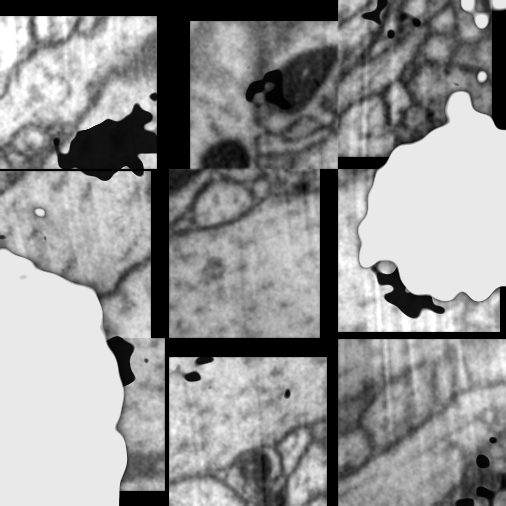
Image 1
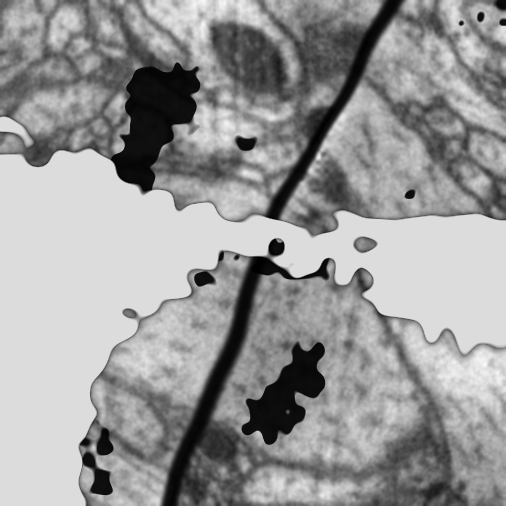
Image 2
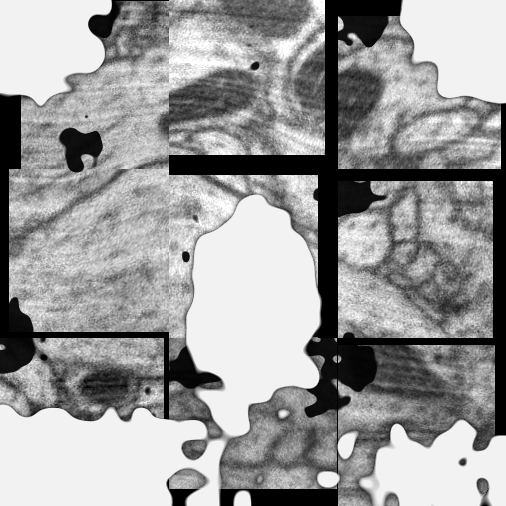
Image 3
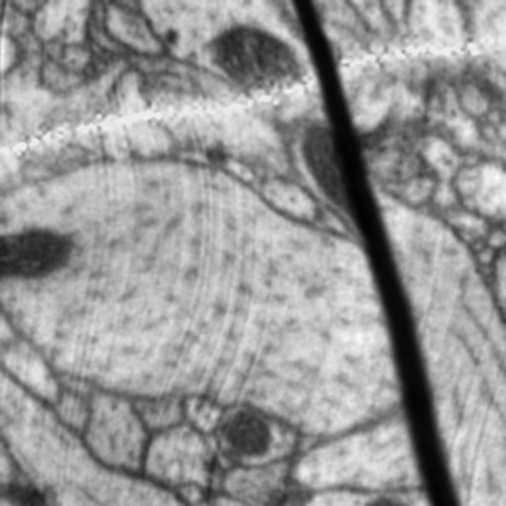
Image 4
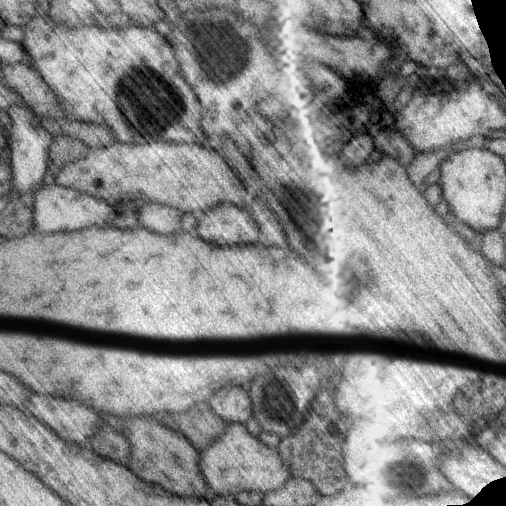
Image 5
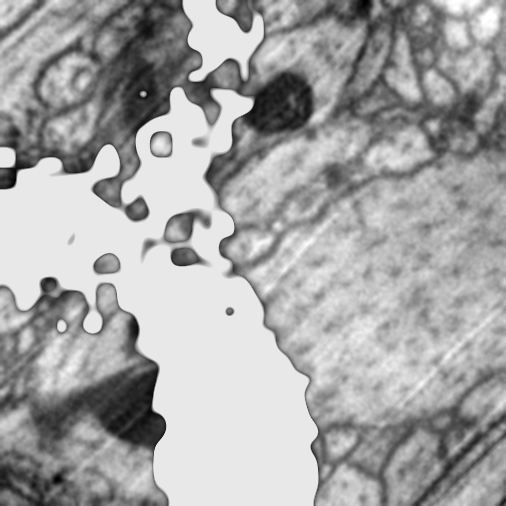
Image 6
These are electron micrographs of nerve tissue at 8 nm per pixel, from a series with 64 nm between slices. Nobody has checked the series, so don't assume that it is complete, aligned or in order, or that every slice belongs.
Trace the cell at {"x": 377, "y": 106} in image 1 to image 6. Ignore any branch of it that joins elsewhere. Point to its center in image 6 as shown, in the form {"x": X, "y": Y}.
{"x": 399, "y": 150}

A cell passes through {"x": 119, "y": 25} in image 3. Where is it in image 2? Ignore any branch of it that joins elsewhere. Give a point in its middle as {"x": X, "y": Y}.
{"x": 442, "y": 122}

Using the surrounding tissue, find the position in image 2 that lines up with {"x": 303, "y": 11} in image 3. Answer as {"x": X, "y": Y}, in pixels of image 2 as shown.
{"x": 321, "y": 32}

